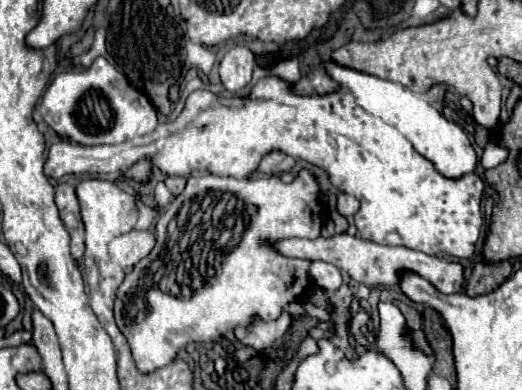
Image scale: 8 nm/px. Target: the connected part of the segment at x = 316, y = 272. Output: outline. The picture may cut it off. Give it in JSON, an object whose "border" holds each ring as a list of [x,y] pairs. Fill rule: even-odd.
{"border":[[[313,261],[309,269],[309,277],[315,285],[327,291],[337,291],[341,287],[341,271],[325,261]]]}

